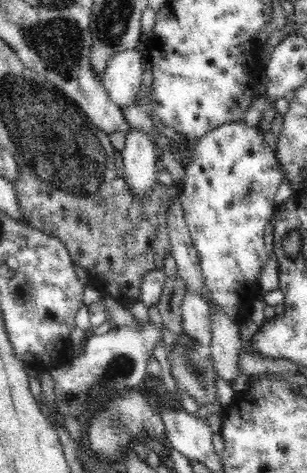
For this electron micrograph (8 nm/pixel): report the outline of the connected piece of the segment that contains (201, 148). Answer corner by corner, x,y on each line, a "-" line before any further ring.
232,122
220,125
204,133
192,147
191,161
185,166
184,191
180,191
181,206
188,224
191,241
199,258
204,280
204,290
198,294
187,292
181,305
182,328
198,346
211,346
212,321
209,309
218,307
236,324
248,321
248,309
252,297
259,297
260,289
256,279
269,259
265,248
266,225
271,221
278,205
274,204
276,191
283,179
283,170
276,154
264,141
258,127
245,122

